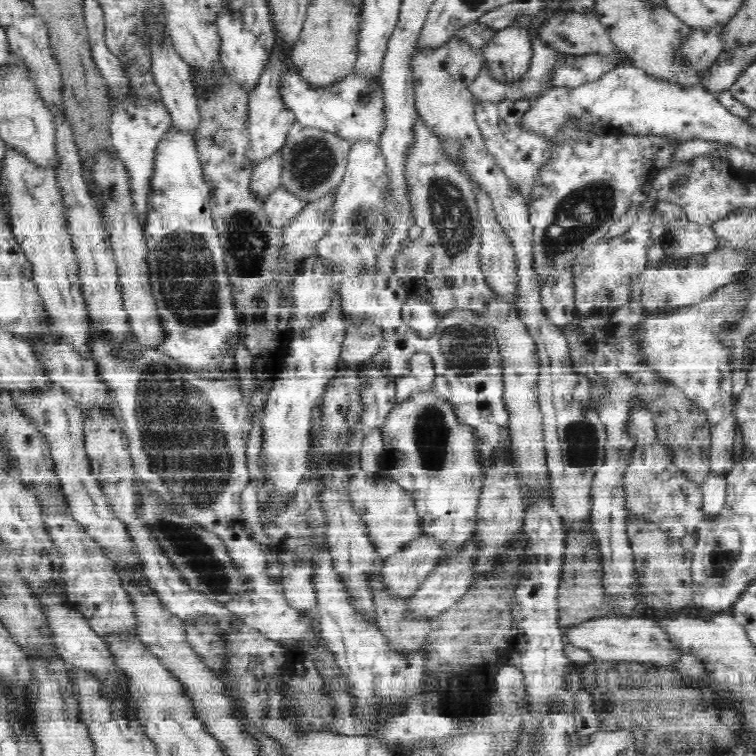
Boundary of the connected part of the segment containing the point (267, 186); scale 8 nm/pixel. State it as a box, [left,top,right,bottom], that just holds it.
[248,154,280,201]

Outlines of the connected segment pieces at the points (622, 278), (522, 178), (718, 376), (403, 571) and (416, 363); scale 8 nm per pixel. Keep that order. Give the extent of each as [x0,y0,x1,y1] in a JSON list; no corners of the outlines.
[[572,200,685,318],[475,100,558,205],[632,285,741,474],[380,536,438,598],[394,351,436,403]]

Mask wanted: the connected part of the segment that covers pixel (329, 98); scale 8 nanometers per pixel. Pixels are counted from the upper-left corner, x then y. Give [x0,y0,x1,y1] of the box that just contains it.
[279,68,385,141]

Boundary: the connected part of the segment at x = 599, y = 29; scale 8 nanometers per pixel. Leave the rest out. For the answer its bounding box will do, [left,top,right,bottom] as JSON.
[541,13,632,67]

